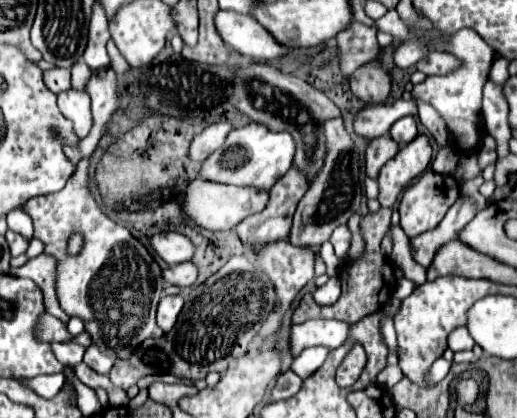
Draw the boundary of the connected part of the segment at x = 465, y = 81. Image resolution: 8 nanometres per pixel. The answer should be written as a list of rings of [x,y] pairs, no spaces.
[[[460,30],[454,38],[460,38],[460,50],[456,52],[462,60],[462,68],[446,74],[446,76],[428,76],[422,84],[416,84],[412,88],[412,98],[428,102],[438,110],[438,114],[444,118],[448,130],[454,134],[456,144],[460,150],[476,150],[482,128],[480,128],[480,110],[482,110],[482,86],[488,80],[490,66],[496,58],[494,50],[474,32],[474,30]]]

